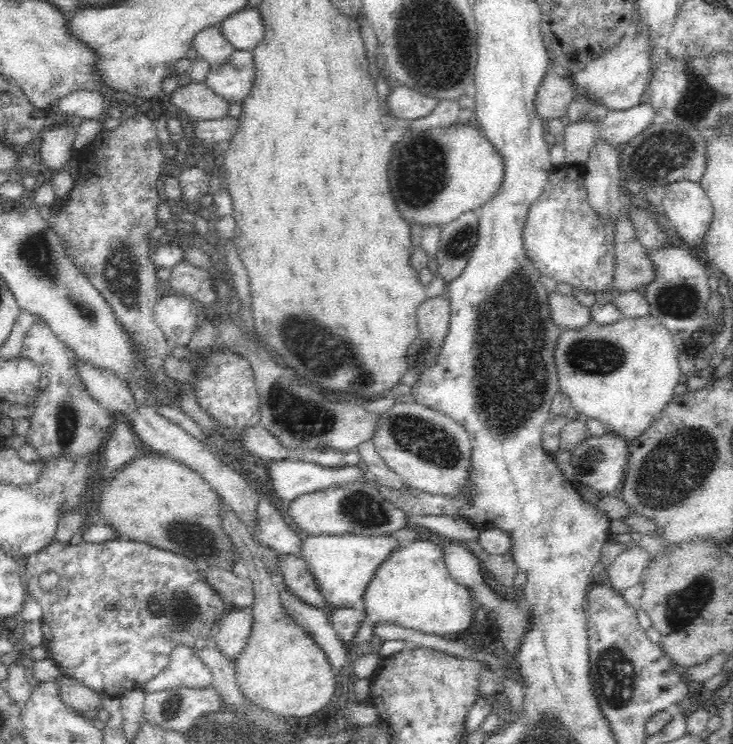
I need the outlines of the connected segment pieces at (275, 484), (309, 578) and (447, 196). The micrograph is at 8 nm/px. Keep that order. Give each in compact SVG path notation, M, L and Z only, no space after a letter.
M300 460L271 461L267 464L268 480L276 500L290 502L300 494L338 483L351 483L364 475L359 468L324 468Z
M284 555L280 558L280 571L289 590L300 600L316 607L326 604L327 596L323 594L310 563L302 555Z
M474 122L409 133L392 145L388 178L410 224L443 227L459 214L482 207L503 184L505 159Z

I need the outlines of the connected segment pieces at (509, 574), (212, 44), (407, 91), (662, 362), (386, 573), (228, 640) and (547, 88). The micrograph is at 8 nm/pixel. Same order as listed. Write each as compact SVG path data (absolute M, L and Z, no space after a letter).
M470 540L463 542L480 560L482 566L492 573L492 576L498 583L507 590L512 590L514 579L519 573L518 563L514 561L512 552L506 554L490 554L480 541Z
M220 24L198 31L192 44L197 50L198 58L204 59L211 67L228 64L232 54L237 51L232 42L222 33Z
M395 84L388 96L388 108L393 116L412 122L429 116L441 102L438 98L421 94L406 85Z
M648 314L641 317L625 316L613 323L597 323L593 320L590 324L586 324L586 326L580 330L564 329L561 331L554 352L556 366L558 367L559 387L560 390L566 392L566 394L570 396L572 412L575 415L585 414L590 418L596 418L596 420L600 420L602 424L606 424L607 432L612 432L616 436L629 442L634 438L642 436L642 434L646 434L648 428L654 426L656 418L662 414L662 410L666 408L668 402L670 402L677 394L677 384L678 380L680 380L680 374L682 374L680 371L680 360L678 360L680 351L681 348L677 343L677 337L674 332L664 326L664 323L660 323L660 319L654 317L654 315Z
M418 537L409 546L400 546L376 572L363 596L367 618L356 633L356 642L368 640L374 634L368 630L380 624L396 625L442 639L455 638L474 624L476 610L472 593L449 574L444 549L438 543Z
M228 607L215 642L231 660L234 661L246 647L253 623L253 613L250 610Z
M549 69L545 74L535 100L537 114L543 121L564 120L570 103L576 99L574 84L559 71Z

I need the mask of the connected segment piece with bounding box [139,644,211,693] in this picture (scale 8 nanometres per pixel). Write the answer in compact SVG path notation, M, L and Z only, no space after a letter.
M176 644L169 656L170 660L165 669L139 686L142 692L151 693L178 685L188 687L210 685L211 670L199 658L197 650L184 644Z

